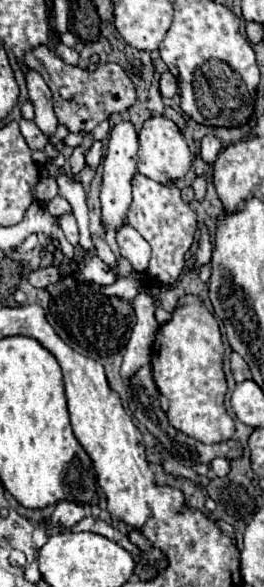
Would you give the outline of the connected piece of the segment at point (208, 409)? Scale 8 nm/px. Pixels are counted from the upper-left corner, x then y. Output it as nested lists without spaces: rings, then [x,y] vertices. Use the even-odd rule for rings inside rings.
[[[181,295],[173,317],[163,323],[153,343],[153,379],[169,399],[169,423],[201,443],[221,443],[233,437],[235,423],[225,409],[227,381],[223,373],[223,341],[213,313],[197,295]]]

